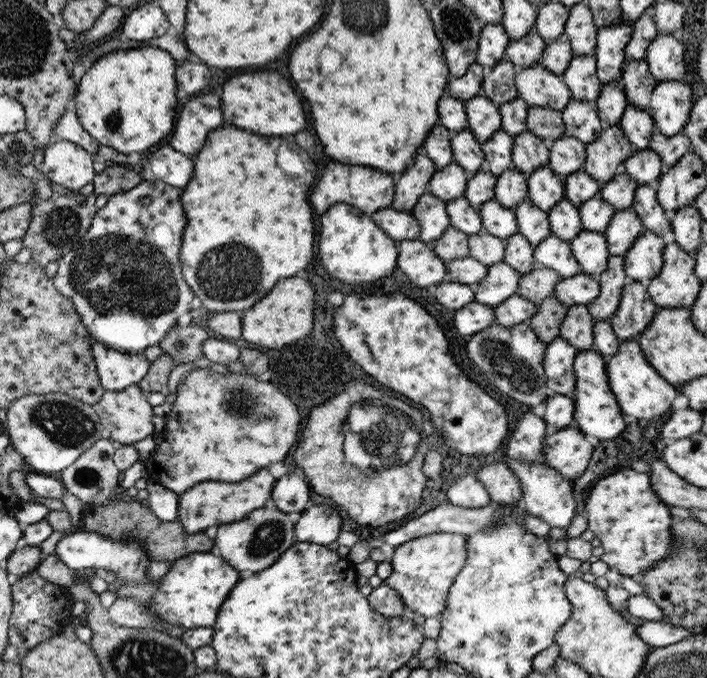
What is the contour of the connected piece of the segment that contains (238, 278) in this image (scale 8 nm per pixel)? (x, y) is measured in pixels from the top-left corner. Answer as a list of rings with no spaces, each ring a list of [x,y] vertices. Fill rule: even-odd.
[[[233,126],[215,128],[207,136],[203,150],[197,154],[189,184],[179,194],[187,217],[181,234],[179,266],[183,280],[199,298],[206,315],[217,311],[243,312],[251,308],[275,286],[277,280],[295,276],[313,258],[315,228],[309,190],[317,168],[313,162],[307,162],[307,176],[285,176],[275,164],[275,146],[277,142],[267,136],[261,138]]]

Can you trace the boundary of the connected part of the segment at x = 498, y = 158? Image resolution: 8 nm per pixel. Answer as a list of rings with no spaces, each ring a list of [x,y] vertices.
[[[497,130],[485,143],[480,144],[485,156],[485,170],[499,177],[505,170],[512,168],[512,137],[504,131]]]

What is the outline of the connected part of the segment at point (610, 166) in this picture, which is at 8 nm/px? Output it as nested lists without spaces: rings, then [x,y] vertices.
[[[611,126],[584,146],[584,164],[581,168],[592,180],[605,185],[613,174],[621,171],[624,161],[634,154],[633,146],[627,141],[619,126]]]

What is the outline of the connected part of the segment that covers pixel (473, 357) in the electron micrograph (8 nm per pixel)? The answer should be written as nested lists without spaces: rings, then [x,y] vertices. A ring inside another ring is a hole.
[[[527,322],[503,328],[499,324],[491,324],[485,330],[470,336],[464,346],[467,357],[486,375],[487,380],[499,390],[502,395],[511,397],[517,402],[535,407],[551,395],[545,386],[545,371],[543,371],[543,354],[545,343],[540,341]]]

